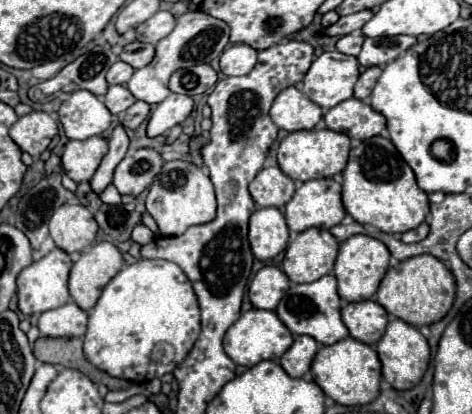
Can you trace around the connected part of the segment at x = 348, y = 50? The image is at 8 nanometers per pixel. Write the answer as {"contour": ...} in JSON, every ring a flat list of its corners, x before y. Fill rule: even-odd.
{"contour":[[344,35,344,37,340,37,336,41,336,51,356,57,360,53,362,41,364,41,364,35]]}

